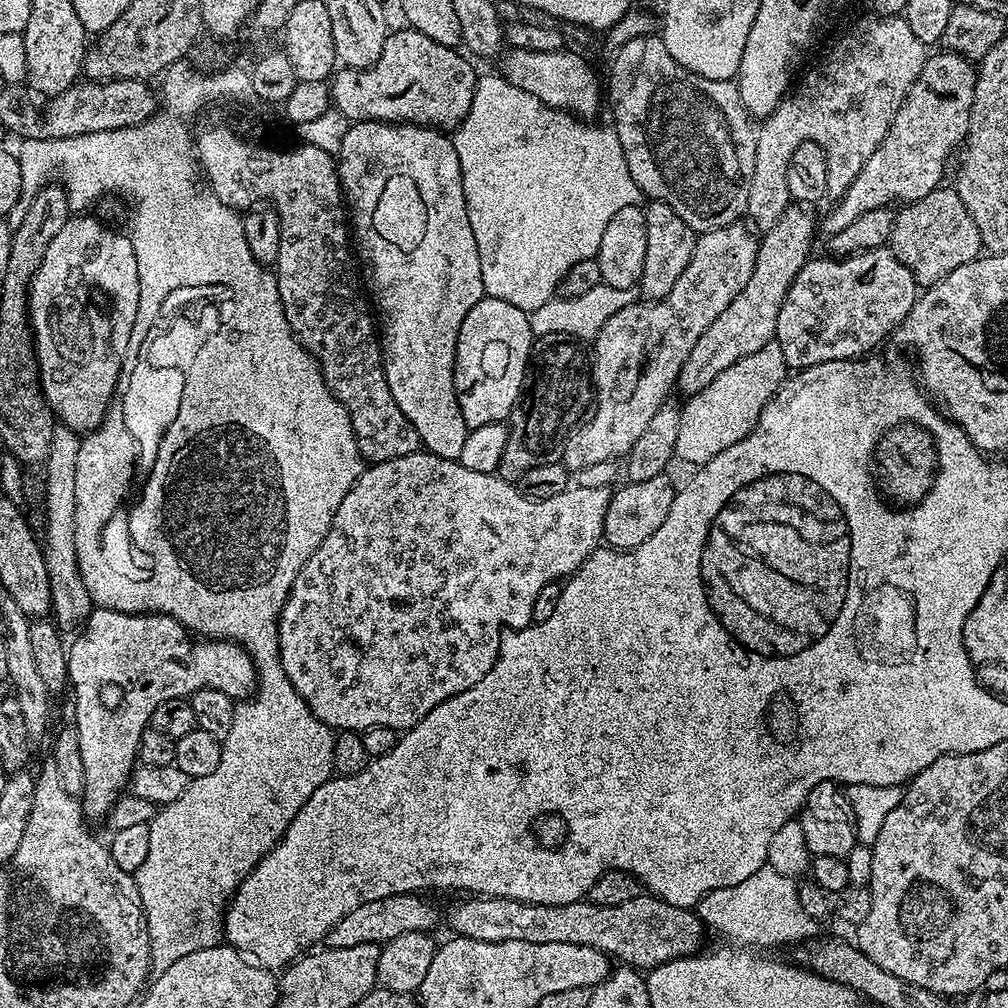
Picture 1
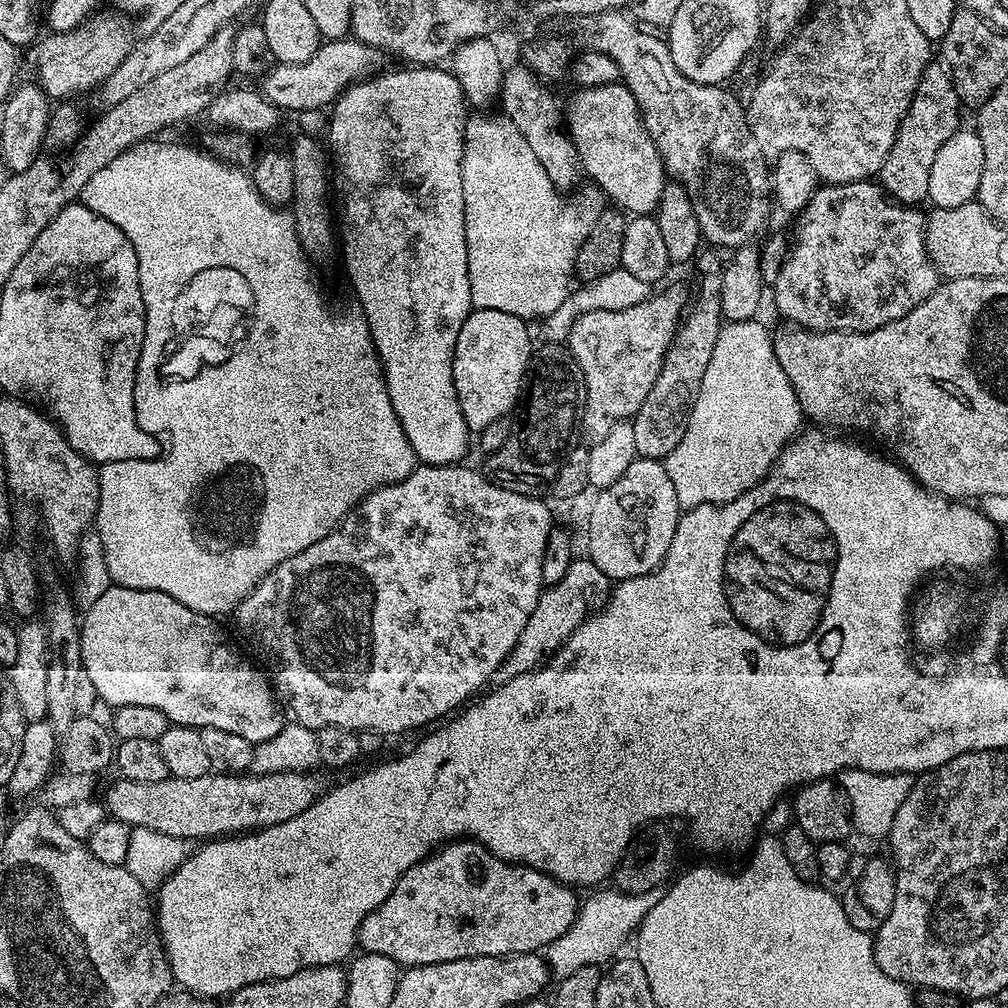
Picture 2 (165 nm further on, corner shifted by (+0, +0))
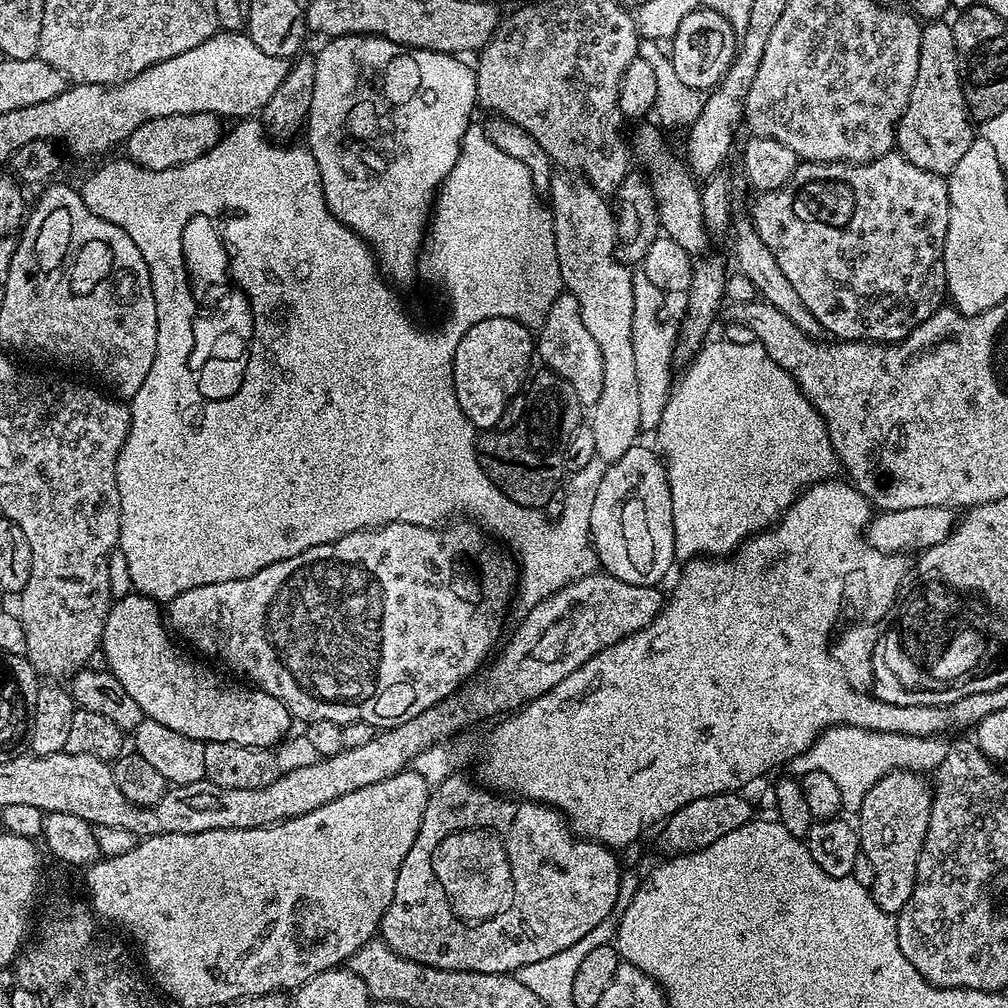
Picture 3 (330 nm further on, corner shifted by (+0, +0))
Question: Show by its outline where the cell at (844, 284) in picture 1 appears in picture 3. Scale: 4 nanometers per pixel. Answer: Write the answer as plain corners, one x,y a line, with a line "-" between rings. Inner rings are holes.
899,151
887,152
876,160
865,164
818,164
815,162
797,163
794,174
778,190
759,193
755,197
750,215
752,225
756,227
758,238
766,242
770,254
778,258
778,266
782,274
794,286
794,291
802,302
806,302
806,310
818,318
821,329
829,332
836,340
866,340
869,342
899,342
907,338
919,324
924,324
937,308
945,303
948,283
944,269
944,243
946,230
950,222
950,202
948,201
947,179
933,172
914,166
914,162
900,155

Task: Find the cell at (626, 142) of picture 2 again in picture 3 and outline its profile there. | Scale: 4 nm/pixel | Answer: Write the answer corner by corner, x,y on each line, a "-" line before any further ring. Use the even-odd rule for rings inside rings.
644,122
639,125
634,140
634,152
644,156
644,164
648,167
647,179
652,185
652,197
660,210
660,227
682,250
690,254
700,254
710,242
709,232
703,224
701,187
693,180
687,167
672,160
668,153
668,144
664,141
665,133
655,123
-
696,183
696,185
694,184

